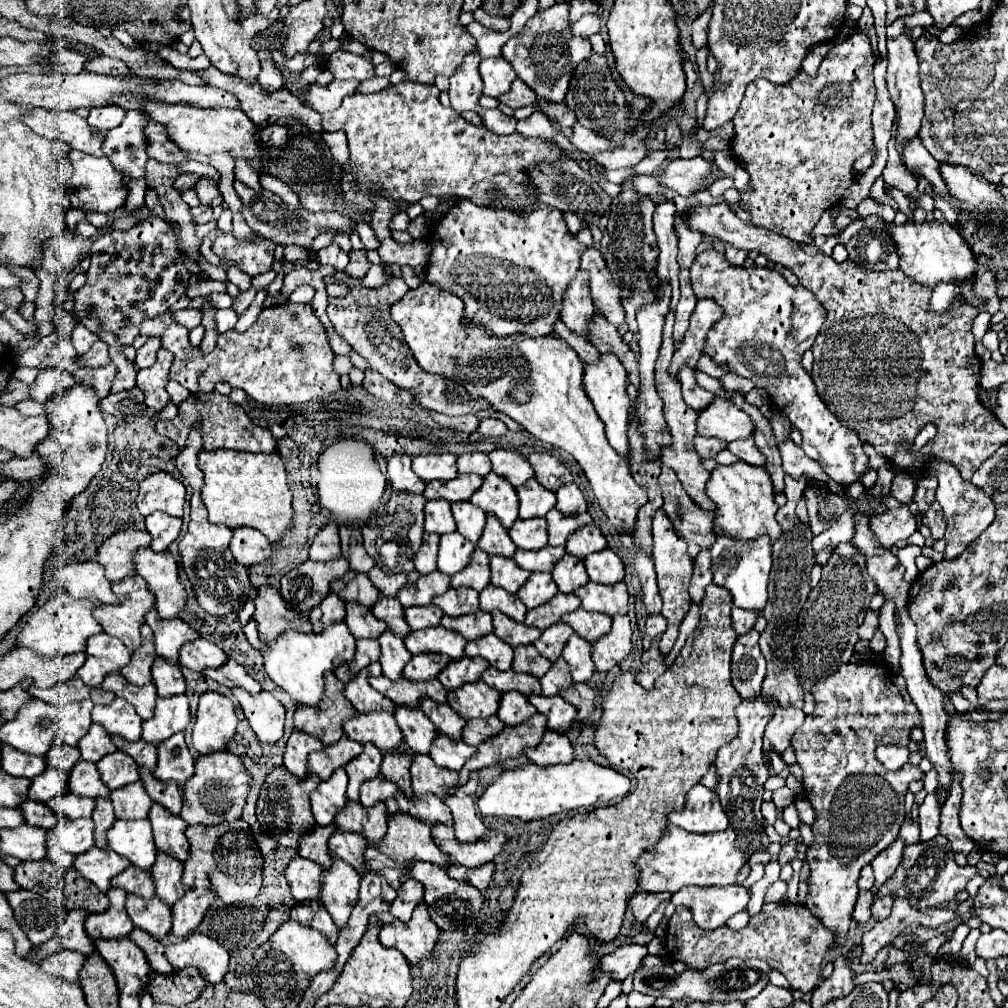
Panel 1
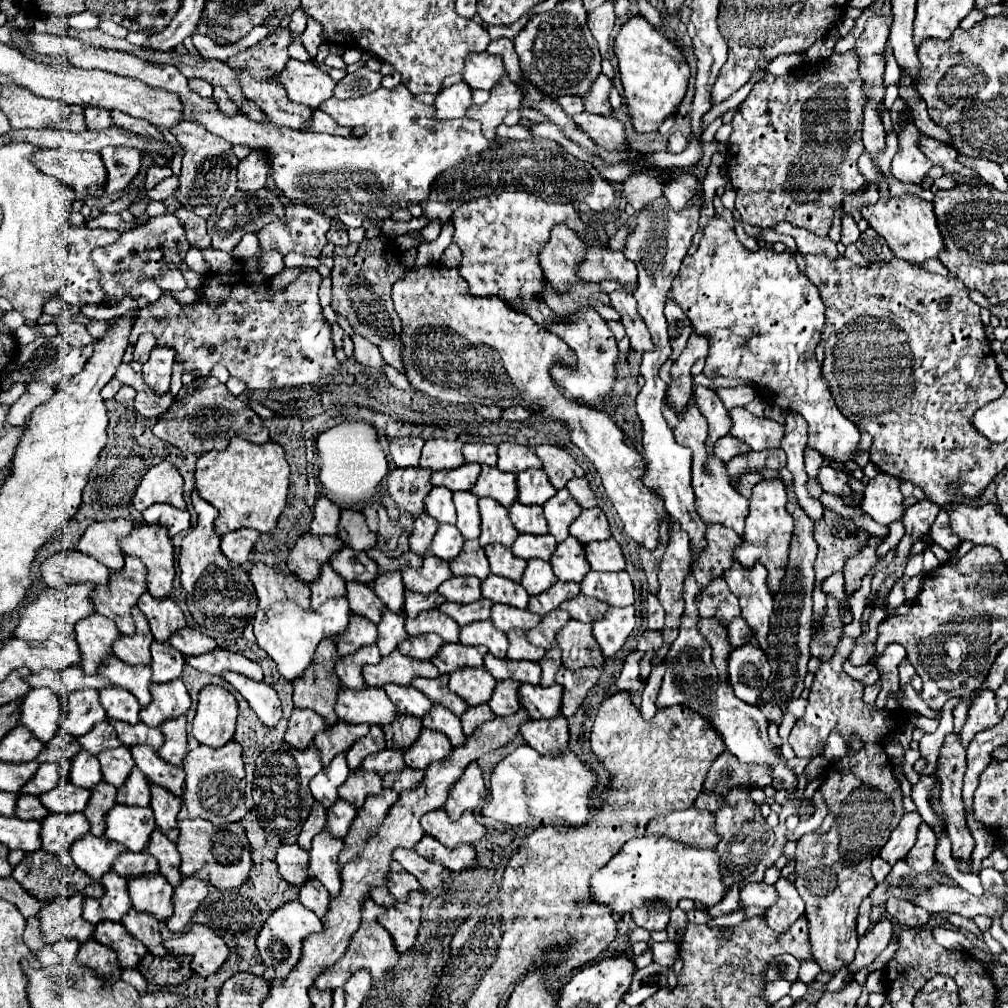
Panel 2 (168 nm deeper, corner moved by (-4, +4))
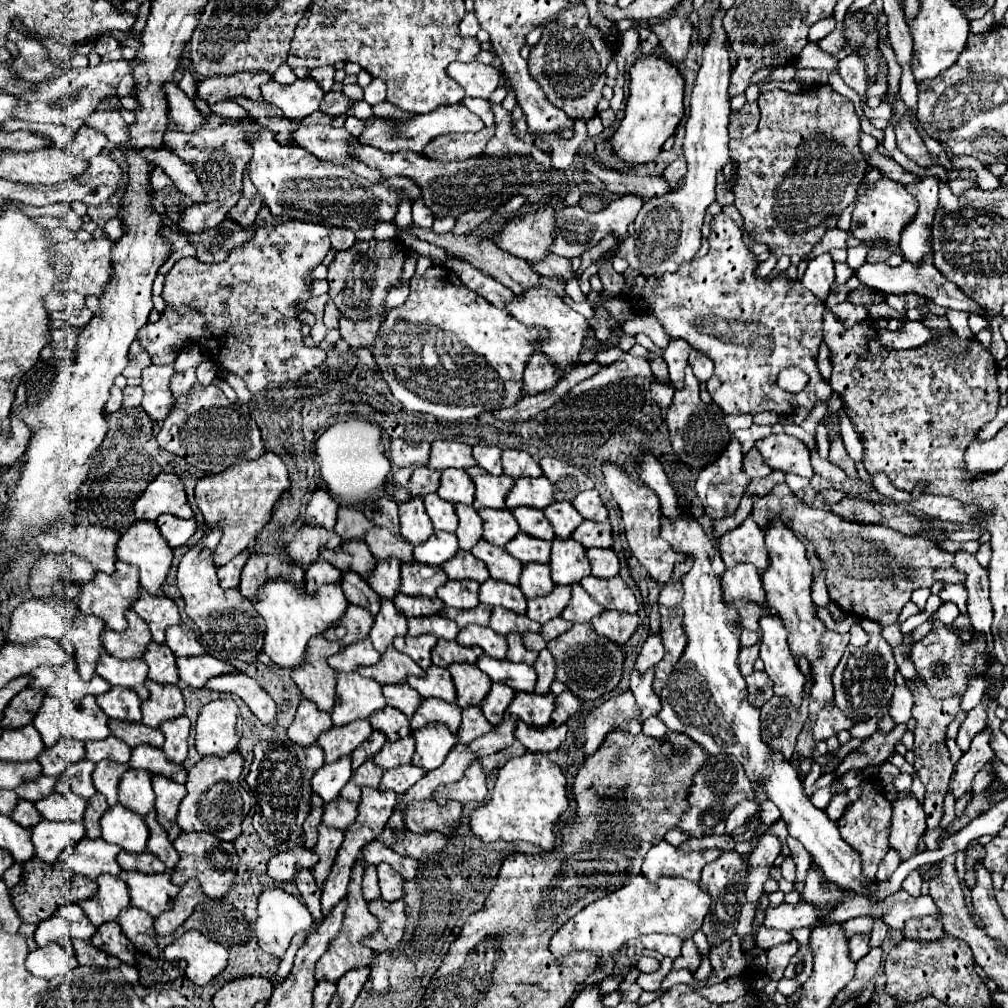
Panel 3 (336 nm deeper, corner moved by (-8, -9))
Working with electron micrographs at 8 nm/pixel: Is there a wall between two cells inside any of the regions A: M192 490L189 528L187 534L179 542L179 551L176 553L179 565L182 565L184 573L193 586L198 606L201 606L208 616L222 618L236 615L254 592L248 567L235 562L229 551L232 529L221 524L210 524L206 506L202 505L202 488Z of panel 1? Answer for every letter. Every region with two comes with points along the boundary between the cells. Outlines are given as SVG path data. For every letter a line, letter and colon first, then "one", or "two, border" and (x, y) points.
A: one

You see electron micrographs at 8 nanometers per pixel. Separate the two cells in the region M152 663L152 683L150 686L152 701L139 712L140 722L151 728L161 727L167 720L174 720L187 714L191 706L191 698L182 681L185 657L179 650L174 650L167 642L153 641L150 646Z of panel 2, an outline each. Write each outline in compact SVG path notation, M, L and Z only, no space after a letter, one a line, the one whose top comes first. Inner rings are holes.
M153 641L150 646L152 663L152 682L164 684L182 679L185 657L179 650L174 650L167 642Z
M182 679L165 682L152 682L152 701L139 712L140 722L151 728L161 727L167 720L174 720L187 714L191 698Z

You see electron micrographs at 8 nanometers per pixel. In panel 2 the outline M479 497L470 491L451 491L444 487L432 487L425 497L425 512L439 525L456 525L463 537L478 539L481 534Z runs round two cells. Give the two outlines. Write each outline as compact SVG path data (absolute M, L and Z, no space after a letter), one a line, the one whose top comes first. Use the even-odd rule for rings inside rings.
M432 487L425 497L425 512L439 525L456 525L456 508L452 500L452 493L444 487Z
M470 491L452 493L452 500L456 508L456 526L463 537L478 539L481 534L481 517L479 497Z

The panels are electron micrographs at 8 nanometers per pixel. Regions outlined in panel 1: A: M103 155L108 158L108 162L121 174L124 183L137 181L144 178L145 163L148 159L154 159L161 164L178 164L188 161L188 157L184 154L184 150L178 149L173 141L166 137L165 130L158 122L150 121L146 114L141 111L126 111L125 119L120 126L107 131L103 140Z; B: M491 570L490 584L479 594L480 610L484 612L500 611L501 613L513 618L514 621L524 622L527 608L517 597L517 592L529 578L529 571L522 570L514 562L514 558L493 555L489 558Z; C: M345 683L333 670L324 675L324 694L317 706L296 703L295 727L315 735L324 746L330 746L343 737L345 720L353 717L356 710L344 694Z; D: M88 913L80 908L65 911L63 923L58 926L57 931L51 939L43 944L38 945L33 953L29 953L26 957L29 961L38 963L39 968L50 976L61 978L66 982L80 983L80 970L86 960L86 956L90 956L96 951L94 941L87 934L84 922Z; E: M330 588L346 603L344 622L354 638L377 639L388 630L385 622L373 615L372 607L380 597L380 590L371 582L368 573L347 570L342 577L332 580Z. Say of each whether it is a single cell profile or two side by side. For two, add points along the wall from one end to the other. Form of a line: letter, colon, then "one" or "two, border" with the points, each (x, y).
A: two, border (150, 121), (141, 129), (145, 139), (145, 150), (148, 158)
B: two, border (490, 583), (503, 588), (516, 594)
C: one
D: two, border (85, 956), (75, 950), (63, 948), (43, 956), (37, 962)
E: two, border (346, 603), (354, 600), (371, 607)

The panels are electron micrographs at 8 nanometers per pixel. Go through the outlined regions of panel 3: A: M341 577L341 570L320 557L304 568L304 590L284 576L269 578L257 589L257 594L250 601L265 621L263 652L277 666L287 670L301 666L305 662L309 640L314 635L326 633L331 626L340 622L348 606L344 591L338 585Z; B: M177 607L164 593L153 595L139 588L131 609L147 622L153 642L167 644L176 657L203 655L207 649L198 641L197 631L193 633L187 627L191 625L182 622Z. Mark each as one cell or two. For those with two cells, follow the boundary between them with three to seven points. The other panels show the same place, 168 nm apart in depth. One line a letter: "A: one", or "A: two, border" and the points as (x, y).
A: two, border (337, 583), (324, 583), (311, 593), (305, 588)
B: two, border (182, 622), (172, 624), (164, 632), (165, 642)

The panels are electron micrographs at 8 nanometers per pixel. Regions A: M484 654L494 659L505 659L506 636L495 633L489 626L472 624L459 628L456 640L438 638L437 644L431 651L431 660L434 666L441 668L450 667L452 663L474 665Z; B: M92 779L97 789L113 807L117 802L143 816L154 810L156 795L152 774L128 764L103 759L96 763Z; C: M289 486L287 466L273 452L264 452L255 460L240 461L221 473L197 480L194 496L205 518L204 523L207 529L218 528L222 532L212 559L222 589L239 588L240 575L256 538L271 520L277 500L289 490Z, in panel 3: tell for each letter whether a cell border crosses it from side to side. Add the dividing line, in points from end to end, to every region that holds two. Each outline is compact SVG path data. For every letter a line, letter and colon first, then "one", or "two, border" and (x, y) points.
A: two, border (456, 639), (461, 645), (476, 645), (484, 653)
B: two, border (129, 765), (118, 783), (118, 801)
C: two, border (250, 549), (242, 550), (224, 564), (215, 567)

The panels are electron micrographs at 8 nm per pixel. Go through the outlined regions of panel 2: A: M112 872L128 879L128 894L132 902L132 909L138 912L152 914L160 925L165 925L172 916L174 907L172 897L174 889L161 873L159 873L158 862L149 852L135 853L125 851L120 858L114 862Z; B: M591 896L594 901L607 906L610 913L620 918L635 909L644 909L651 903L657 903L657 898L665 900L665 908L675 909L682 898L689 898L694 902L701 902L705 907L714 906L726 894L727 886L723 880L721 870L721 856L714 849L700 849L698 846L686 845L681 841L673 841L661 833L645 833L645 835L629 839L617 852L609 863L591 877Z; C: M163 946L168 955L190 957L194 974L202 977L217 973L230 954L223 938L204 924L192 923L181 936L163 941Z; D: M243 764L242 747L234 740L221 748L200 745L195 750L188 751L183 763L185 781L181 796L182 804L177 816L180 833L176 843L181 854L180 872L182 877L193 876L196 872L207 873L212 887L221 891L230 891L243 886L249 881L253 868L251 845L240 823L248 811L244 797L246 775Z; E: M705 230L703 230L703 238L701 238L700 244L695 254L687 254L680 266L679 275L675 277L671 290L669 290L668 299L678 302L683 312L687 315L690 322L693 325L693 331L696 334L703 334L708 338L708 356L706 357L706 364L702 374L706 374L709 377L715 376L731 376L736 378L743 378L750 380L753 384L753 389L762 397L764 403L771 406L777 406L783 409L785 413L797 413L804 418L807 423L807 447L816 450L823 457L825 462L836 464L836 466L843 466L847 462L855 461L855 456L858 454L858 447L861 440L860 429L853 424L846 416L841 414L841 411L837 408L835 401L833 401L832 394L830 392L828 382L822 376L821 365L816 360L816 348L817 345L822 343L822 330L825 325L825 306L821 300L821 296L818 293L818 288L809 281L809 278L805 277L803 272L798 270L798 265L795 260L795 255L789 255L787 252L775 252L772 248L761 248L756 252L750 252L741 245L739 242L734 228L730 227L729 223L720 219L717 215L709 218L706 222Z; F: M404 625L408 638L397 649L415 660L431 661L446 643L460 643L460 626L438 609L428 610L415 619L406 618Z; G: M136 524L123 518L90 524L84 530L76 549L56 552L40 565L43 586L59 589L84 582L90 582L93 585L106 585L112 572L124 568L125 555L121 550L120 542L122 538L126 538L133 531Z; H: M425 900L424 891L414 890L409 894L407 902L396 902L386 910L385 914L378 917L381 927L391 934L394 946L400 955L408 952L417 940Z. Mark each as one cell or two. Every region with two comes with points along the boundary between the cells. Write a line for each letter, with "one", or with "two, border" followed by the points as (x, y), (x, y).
A: two, border (158, 873), (145, 873), (127, 878)
B: one
C: one
D: two, border (178, 821), (201, 817), (217, 825), (226, 824), (231, 821), (239, 822)
E: one
F: two, border (408, 637), (435, 633), (445, 643)
G: two, border (75, 549), (94, 557), (112, 571)
H: one

